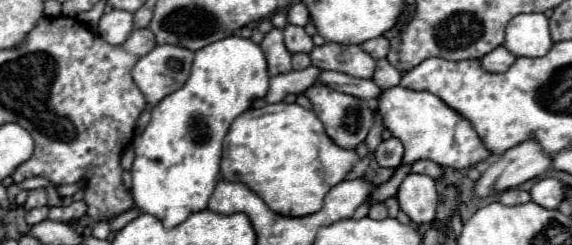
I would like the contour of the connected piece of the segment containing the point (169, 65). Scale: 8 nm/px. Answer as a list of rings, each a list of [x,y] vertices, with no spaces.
[[[161,44],[139,58],[131,76],[151,106],[185,84],[191,72],[193,56],[195,52],[187,48]]]

